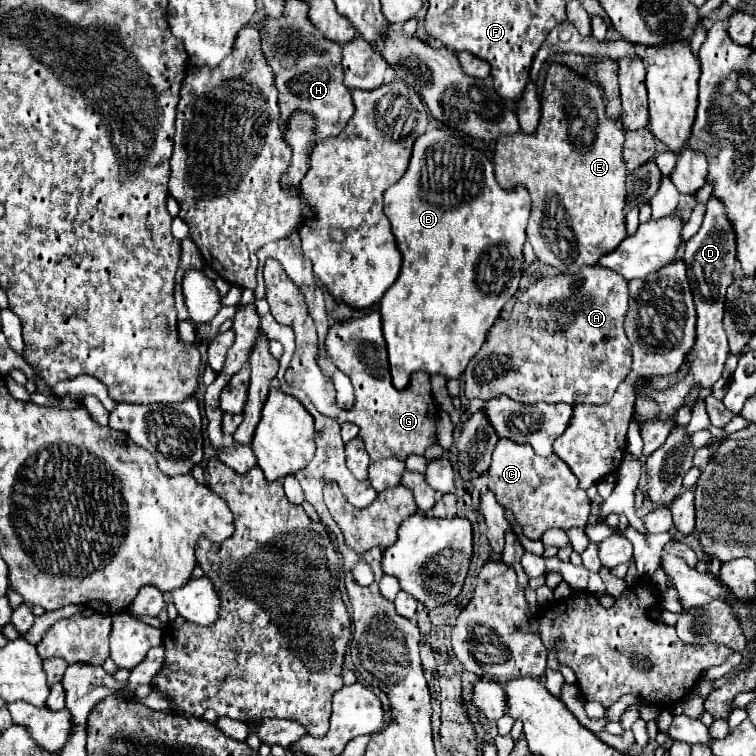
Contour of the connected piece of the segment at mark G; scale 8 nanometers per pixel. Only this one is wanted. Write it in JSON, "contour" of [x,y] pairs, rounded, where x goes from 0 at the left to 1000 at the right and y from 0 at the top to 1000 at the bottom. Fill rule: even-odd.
{"contour":[[[491,410],[478,421],[467,421],[462,429],[440,429],[435,434],[430,460],[443,484],[464,500],[470,513],[467,540],[451,542],[446,556],[467,558],[478,566],[475,577],[480,579],[491,608],[538,608],[538,603],[562,601],[567,590],[578,587],[575,550],[581,537],[570,521],[570,497],[565,492],[549,492],[536,516],[520,513],[504,439],[504,418],[499,410]]]}

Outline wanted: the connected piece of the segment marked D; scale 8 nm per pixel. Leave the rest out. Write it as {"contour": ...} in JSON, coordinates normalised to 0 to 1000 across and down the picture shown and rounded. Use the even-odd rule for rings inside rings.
{"contour":[[[940,259],[935,267],[935,280],[933,280],[927,304],[906,325],[906,349],[909,349],[919,405],[922,405],[922,452],[911,466],[911,474],[917,474],[917,495],[906,500],[906,505],[898,505],[896,511],[890,511],[885,521],[869,521],[869,532],[877,550],[882,550],[885,545],[901,537],[917,505],[927,505],[930,513],[943,511],[954,500],[959,476],[964,471],[962,444],[959,444],[954,421],[956,421],[959,384],[970,373],[970,357],[975,352],[975,312],[967,291],[959,286],[959,270],[946,259]]]}

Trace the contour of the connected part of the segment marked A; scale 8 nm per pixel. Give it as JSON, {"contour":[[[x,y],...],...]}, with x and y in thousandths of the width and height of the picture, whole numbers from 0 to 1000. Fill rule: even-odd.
{"contour":[[[792,349],[774,352],[761,365],[737,362],[710,370],[681,397],[679,413],[652,429],[634,468],[620,479],[615,489],[615,524],[644,532],[668,521],[692,534],[750,532],[761,537],[771,532],[806,532],[837,484],[835,452],[827,442],[832,394],[832,373]]]}

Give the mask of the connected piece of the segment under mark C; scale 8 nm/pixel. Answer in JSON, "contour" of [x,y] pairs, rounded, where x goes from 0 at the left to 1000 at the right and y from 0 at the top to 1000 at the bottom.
{"contour":[[[663,579],[652,595],[644,632],[647,648],[655,653],[657,664],[668,675],[679,677],[700,714],[716,714],[726,698],[753,701],[761,696],[776,696],[782,661],[774,648],[766,646],[766,638],[753,616],[734,601],[726,606],[713,606],[700,587],[684,587],[673,579]]]}

